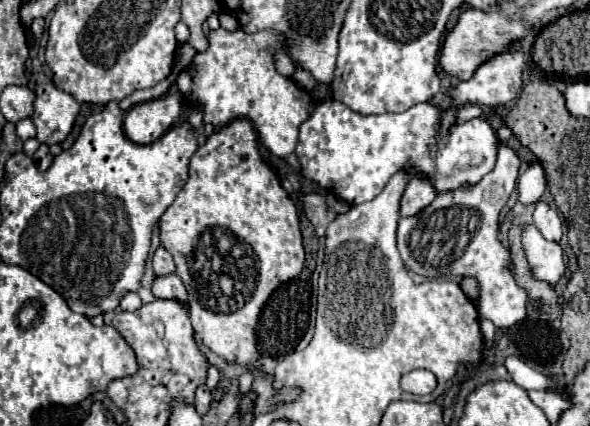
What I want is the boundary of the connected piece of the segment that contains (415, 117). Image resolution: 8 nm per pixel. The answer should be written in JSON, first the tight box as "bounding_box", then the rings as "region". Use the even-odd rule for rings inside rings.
{"bounding_box":[296,100,498,204],"region":[[[328,100],[302,124],[296,150],[302,174],[348,204],[362,204],[376,198],[388,178],[406,166],[414,166],[416,172],[426,172],[438,192],[460,188],[462,184],[476,184],[494,168],[498,138],[482,118],[450,126],[436,146],[428,146],[428,138],[432,138],[432,130],[428,130],[428,104],[416,104],[400,114],[362,116],[342,102]]]}

